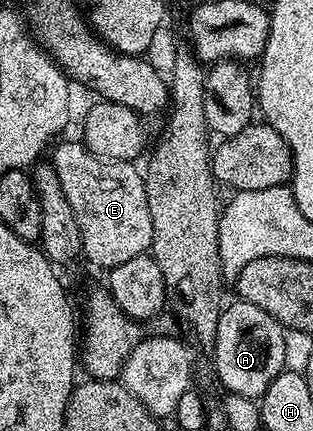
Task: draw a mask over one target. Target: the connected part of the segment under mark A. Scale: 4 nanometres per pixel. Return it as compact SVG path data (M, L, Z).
M236 299L234 303L228 303L224 307L217 326L217 338L213 349L215 372L219 375L220 382L227 387L228 393L258 401L265 394L265 390L269 390L273 378L277 378L285 371L286 364L283 364L287 360L287 340L283 337L285 329L261 306L253 306L253 302L245 302L241 299Z

